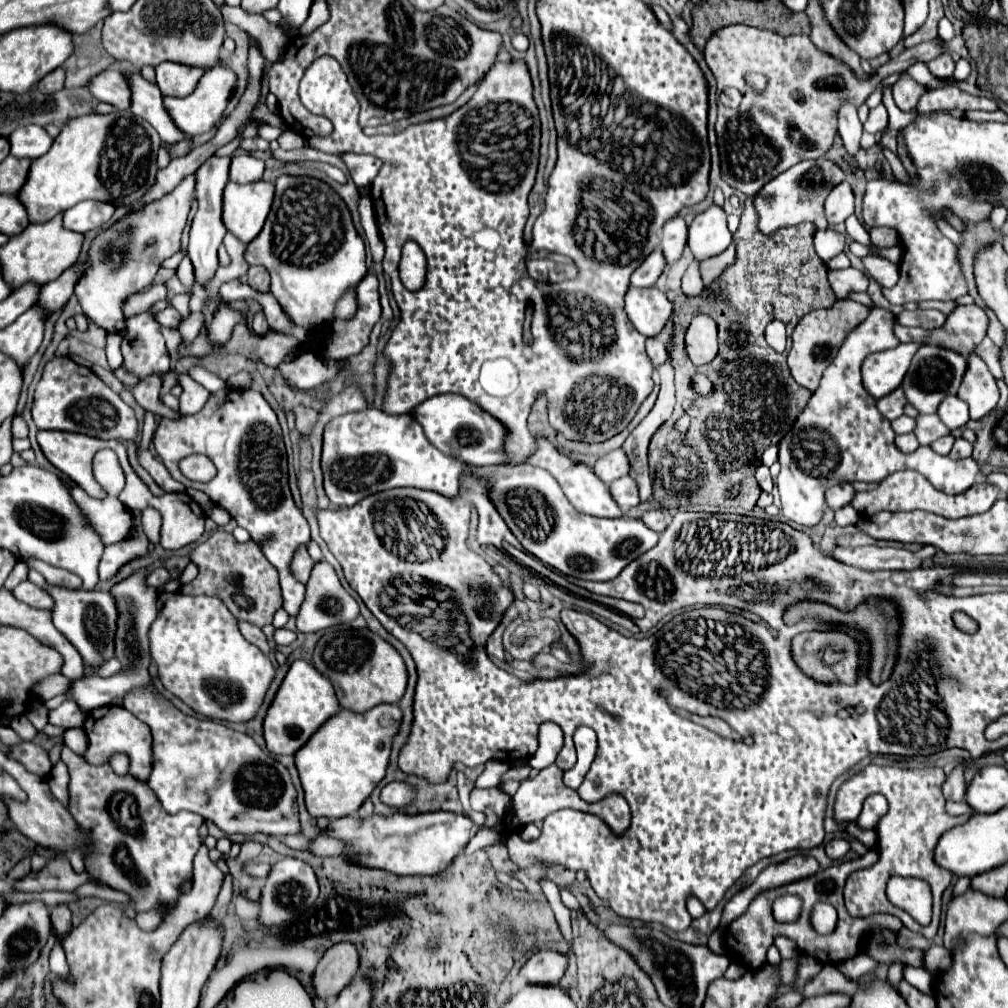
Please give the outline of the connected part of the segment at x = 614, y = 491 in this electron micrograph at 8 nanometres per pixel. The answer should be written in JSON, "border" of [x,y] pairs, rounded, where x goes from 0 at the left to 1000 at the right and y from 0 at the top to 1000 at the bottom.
{"border":[[[618,472],[612,474],[604,480],[604,488],[608,492],[608,496],[614,500],[614,504],[618,508],[622,508],[624,504],[634,500],[634,492],[632,492],[632,480],[626,472]]]}

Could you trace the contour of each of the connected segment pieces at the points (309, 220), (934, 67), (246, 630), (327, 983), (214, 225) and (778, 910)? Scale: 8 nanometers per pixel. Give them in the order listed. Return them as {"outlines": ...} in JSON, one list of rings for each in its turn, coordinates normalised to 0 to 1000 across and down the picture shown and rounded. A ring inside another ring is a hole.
{"outlines":[[[[277,175],[275,177],[275,188],[273,188],[273,200],[269,204],[269,212],[265,214],[265,220],[261,224],[261,228],[257,230],[257,236],[253,236],[253,240],[249,240],[245,244],[245,250],[243,250],[243,256],[245,260],[249,262],[257,262],[257,264],[263,264],[269,272],[269,292],[275,296],[277,304],[281,306],[281,310],[289,315],[289,319],[293,319],[295,323],[301,323],[301,325],[318,325],[318,323],[324,323],[330,315],[332,315],[332,304],[334,300],[338,298],[338,294],[346,288],[346,286],[352,286],[360,274],[364,274],[364,262],[362,262],[362,240],[356,236],[350,220],[348,220],[348,212],[342,204],[342,200],[318,179],[313,179],[313,177],[305,177],[305,175]]],[[[936,54],[936,56],[932,56],[932,58],[924,60],[924,62],[920,62],[920,65],[922,65],[924,73],[930,75],[930,77],[943,75],[945,69],[947,69],[947,62],[945,62],[945,58],[943,58],[941,54]]],[[[237,617],[237,621],[239,621],[237,623],[239,629],[243,629],[243,633],[249,639],[253,639],[261,649],[267,649],[269,647],[269,641],[267,641],[267,637],[265,637],[265,633],[263,633],[263,629],[261,629],[261,625],[257,621],[247,619],[247,617]]],[[[346,935],[328,938],[328,942],[322,944],[311,966],[309,978],[314,990],[318,992],[334,990],[338,982],[352,972],[354,958],[356,958],[356,948],[352,938],[348,938]]],[[[209,155],[207,159],[203,159],[203,163],[195,169],[195,187],[193,187],[193,192],[195,192],[195,200],[197,200],[197,208],[191,216],[191,222],[189,222],[189,236],[188,236],[188,244],[186,244],[186,250],[188,250],[188,256],[191,260],[191,266],[193,266],[193,280],[203,284],[215,270],[217,266],[217,260],[215,260],[215,246],[219,244],[221,240],[221,234],[223,234],[223,224],[221,224],[221,218],[219,218],[219,198],[221,198],[221,187],[225,183],[225,177],[227,177],[227,163],[229,163],[229,157],[227,155]]],[[[773,889],[767,896],[767,909],[771,915],[785,915],[795,907],[795,891],[793,889]]]]}

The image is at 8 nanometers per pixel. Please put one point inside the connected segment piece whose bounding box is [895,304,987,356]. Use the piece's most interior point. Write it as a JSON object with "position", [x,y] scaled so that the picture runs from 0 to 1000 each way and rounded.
{"position":[957,324]}

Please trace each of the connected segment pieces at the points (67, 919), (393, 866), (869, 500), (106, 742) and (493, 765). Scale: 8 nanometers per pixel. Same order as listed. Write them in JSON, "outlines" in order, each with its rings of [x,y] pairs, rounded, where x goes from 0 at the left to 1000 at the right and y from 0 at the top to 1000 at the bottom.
{"outlines":[[[[59,897],[51,903],[51,917],[59,929],[64,929],[70,923],[70,905],[66,897]]],[[[424,806],[414,810],[392,808],[386,812],[366,810],[362,813],[354,808],[328,813],[326,829],[338,831],[344,835],[344,845],[350,847],[350,853],[366,861],[382,861],[390,867],[434,867],[443,861],[443,857],[463,839],[465,823],[469,815],[459,808],[449,806]]],[[[892,466],[884,470],[882,474],[878,474],[876,478],[872,478],[868,486],[848,488],[843,501],[857,513],[864,513],[878,506],[884,508],[916,506],[936,512],[936,514],[955,514],[955,512],[979,508],[989,494],[991,494],[991,484],[977,476],[965,480],[961,486],[953,490],[938,490],[930,486],[924,478],[920,478],[914,470],[908,470],[906,466]]],[[[102,700],[96,704],[90,704],[84,712],[82,724],[88,730],[88,742],[82,750],[86,750],[86,754],[90,758],[102,758],[106,756],[106,752],[114,746],[124,746],[130,752],[130,768],[142,768],[148,770],[150,768],[150,744],[152,744],[152,732],[150,732],[150,722],[142,716],[138,716],[138,712],[134,712],[134,708],[126,706],[122,700]]],[[[483,756],[481,758],[481,764],[479,768],[473,772],[471,776],[471,781],[473,782],[487,782],[494,780],[497,776],[497,770],[505,764],[507,760],[501,758],[501,756]]]]}

